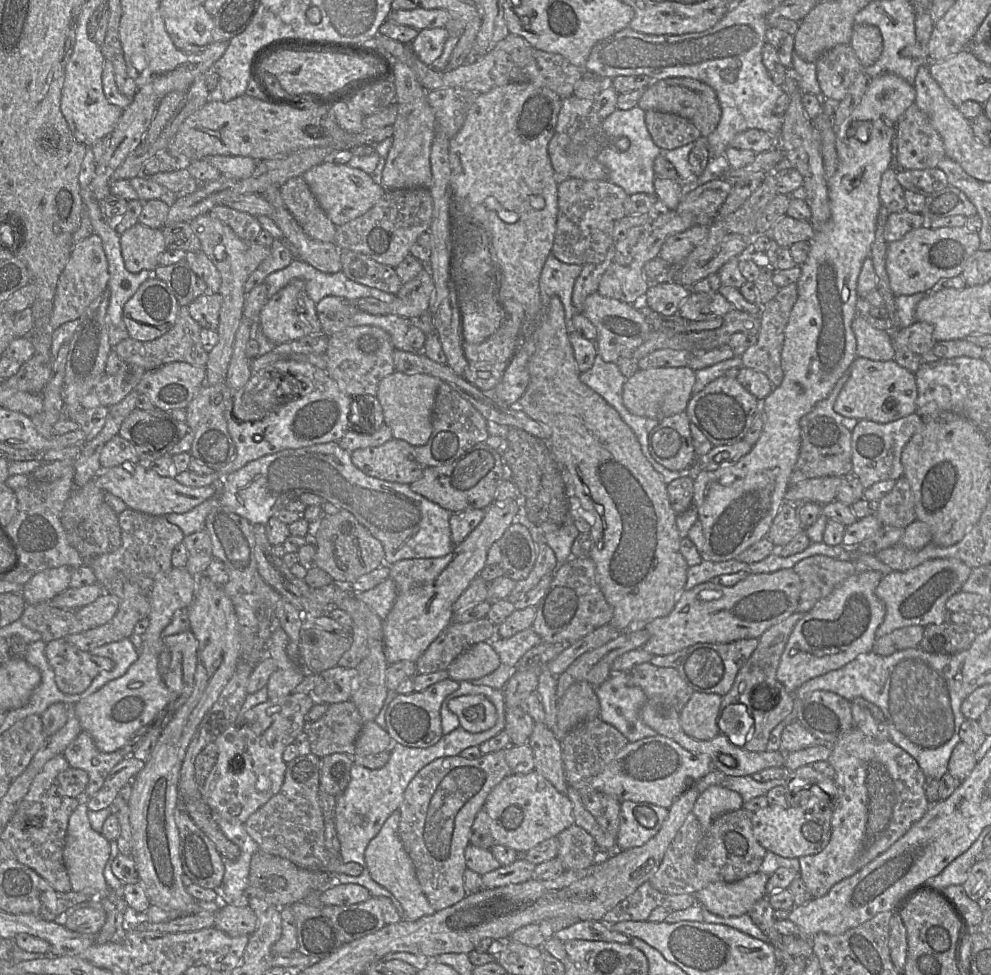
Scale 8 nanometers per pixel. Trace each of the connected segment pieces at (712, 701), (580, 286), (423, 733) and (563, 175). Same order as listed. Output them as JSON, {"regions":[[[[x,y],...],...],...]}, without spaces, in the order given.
{"regions":[[[[696,692],[680,713],[680,725],[688,736],[697,740],[710,740],[717,736],[719,709],[722,696]]],[[[612,244],[607,251],[605,259],[600,263],[589,263],[582,266],[581,272],[577,277],[573,294],[572,303],[577,312],[582,312],[584,302],[588,296],[598,292],[600,279],[607,270],[615,256],[615,244]]],[[[446,678],[423,691],[398,694],[385,712],[385,729],[391,738],[404,746],[426,748],[436,744],[444,735],[440,709],[445,698],[459,688],[459,682]]],[[[571,96],[562,100],[562,105],[557,118],[555,133],[548,145],[548,154],[555,172],[557,183],[570,177],[570,171],[583,161],[596,159],[599,153],[610,145],[624,151],[629,148],[630,141],[626,137],[610,139],[603,131],[602,121],[592,109],[594,100]]]]}

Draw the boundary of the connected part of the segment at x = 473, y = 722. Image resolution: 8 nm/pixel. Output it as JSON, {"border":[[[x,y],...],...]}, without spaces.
{"border":[[[482,694],[451,699],[448,708],[458,717],[460,727],[471,733],[489,730],[497,722],[494,705]]]}

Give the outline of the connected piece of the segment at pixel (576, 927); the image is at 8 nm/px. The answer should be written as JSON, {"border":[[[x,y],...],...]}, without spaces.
{"border":[[[581,920],[565,927],[553,935],[562,942],[570,940],[605,941],[630,944],[631,937],[610,929],[605,922]]]}

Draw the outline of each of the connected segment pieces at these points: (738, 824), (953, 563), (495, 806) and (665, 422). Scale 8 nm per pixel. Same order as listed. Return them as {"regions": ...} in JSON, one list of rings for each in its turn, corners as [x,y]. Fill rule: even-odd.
{"regions":[[[[744,808],[726,812],[712,822],[705,834],[691,812],[668,846],[658,869],[649,879],[650,884],[665,894],[695,894],[709,884],[735,882],[758,872],[767,850],[753,833],[753,813]],[[702,840],[704,856],[699,856],[697,846]]],[[[937,558],[906,571],[892,571],[883,576],[875,593],[885,606],[885,616],[875,632],[876,638],[907,626],[925,627],[948,621],[946,602],[961,590],[971,572],[972,569],[958,559]]],[[[535,770],[528,774],[510,773],[490,792],[484,809],[490,818],[495,843],[515,849],[520,854],[556,837],[574,824],[572,802]]],[[[685,412],[663,418],[649,434],[649,450],[659,464],[671,471],[686,472],[697,460],[690,432],[690,419]]]]}

